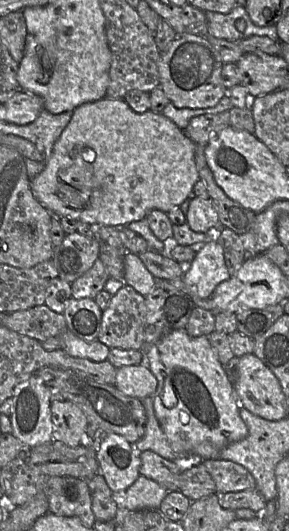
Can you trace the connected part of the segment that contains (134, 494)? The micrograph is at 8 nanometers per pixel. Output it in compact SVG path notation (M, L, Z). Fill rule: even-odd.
M143 475L126 490L126 508L129 511L152 509L158 510L168 490Z

